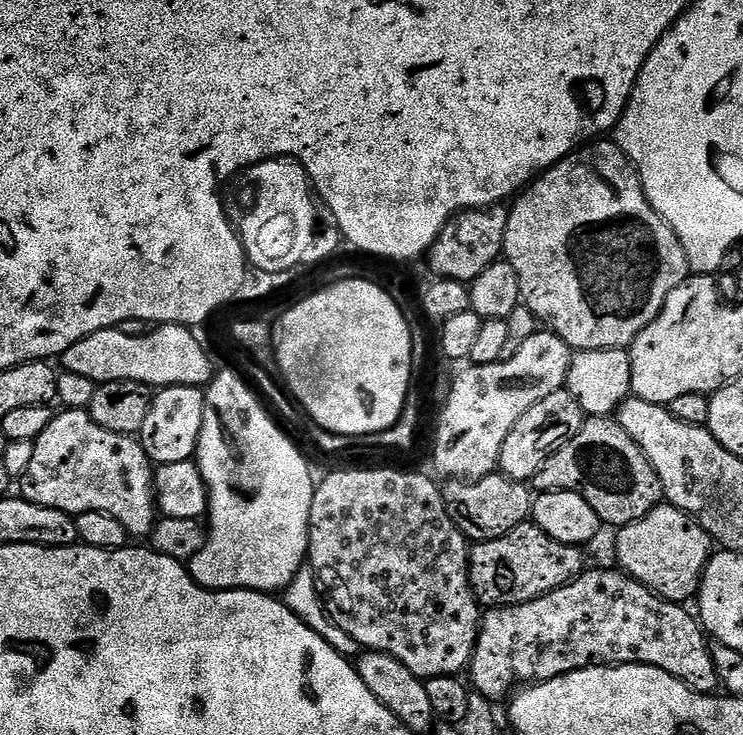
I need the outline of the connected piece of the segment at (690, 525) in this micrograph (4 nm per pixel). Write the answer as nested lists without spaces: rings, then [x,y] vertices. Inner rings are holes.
[[[661,502],[650,514],[638,518],[634,522],[623,525],[616,536],[616,560],[623,571],[635,580],[641,580],[651,592],[655,592],[662,600],[673,600],[675,604],[684,604],[688,599],[695,597],[700,591],[700,580],[709,560],[714,555],[714,541],[699,520],[695,520],[688,513],[678,510],[674,505]]]

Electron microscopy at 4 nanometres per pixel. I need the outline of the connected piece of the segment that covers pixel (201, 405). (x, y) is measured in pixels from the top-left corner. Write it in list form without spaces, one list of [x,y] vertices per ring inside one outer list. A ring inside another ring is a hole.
[[[175,384],[169,388],[161,388],[153,395],[152,405],[146,413],[146,423],[138,433],[140,445],[152,459],[153,465],[186,462],[195,457],[196,447],[202,434],[205,407],[206,396],[199,388]]]

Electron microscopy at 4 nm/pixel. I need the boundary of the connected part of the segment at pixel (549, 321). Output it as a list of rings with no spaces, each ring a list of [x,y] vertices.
[[[600,138],[571,152],[565,160],[558,161],[547,172],[537,176],[527,188],[523,189],[522,195],[516,202],[516,205],[511,205],[508,213],[503,259],[512,267],[514,274],[518,274],[520,298],[524,305],[532,311],[541,325],[547,326],[556,335],[561,336],[568,347],[573,350],[585,352],[603,348],[627,349],[638,338],[638,334],[642,334],[642,330],[646,330],[646,326],[650,326],[650,322],[654,322],[654,318],[662,310],[666,298],[670,298],[670,294],[678,286],[682,286],[682,282],[690,275],[686,250],[682,246],[678,234],[674,234],[671,226],[656,213],[654,206],[650,206],[640,176],[636,172],[636,165],[630,163],[625,152],[611,139]]]

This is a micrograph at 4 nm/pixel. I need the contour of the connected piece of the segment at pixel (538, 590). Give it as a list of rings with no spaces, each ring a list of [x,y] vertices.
[[[535,522],[518,525],[510,534],[471,545],[468,554],[468,577],[472,592],[485,609],[525,604],[550,594],[576,579],[585,571],[584,556],[574,544],[563,544],[542,531]]]

